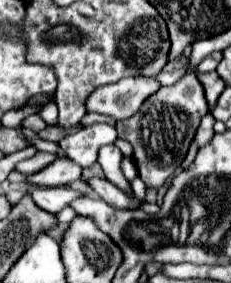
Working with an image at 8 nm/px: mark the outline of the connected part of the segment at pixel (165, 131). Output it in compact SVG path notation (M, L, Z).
M196 72L186 74L174 86L162 86L158 92L148 96L140 106L138 114L128 120L116 122L118 138L128 140L134 146L134 162L138 168L138 176L150 188L160 188L166 184L176 168L182 164L190 142L194 140L196 128L200 120L210 112L210 106L204 98L204 90Z

